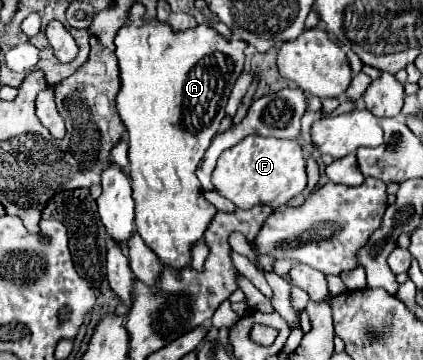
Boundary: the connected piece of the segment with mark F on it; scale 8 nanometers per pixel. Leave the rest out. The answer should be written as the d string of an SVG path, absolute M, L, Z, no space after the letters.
M263 136L243 138L239 144L221 154L213 172L213 184L221 196L231 200L241 210L249 210L257 204L281 208L307 186L303 148L297 140L277 140Z

